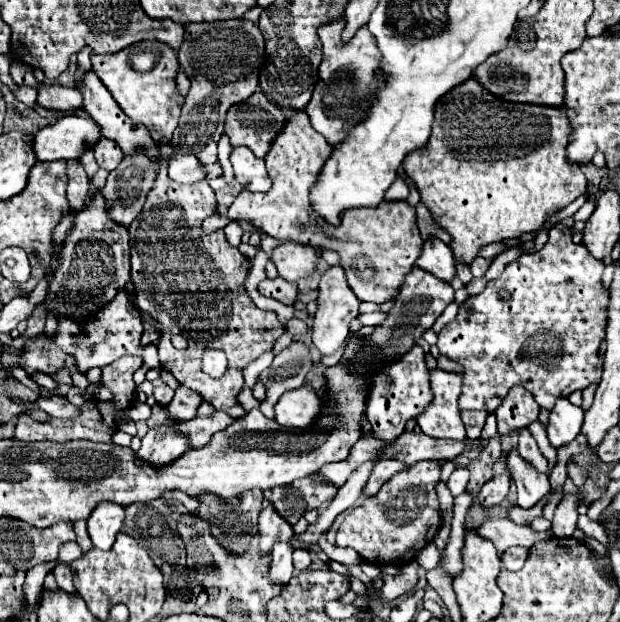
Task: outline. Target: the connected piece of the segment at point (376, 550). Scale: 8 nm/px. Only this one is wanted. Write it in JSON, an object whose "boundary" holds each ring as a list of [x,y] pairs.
{"boundary":[[[419,461],[395,473],[377,495],[355,507],[337,531],[339,547],[353,547],[365,561],[377,565],[405,565],[439,531],[439,499],[435,485],[441,477],[441,461]]]}

